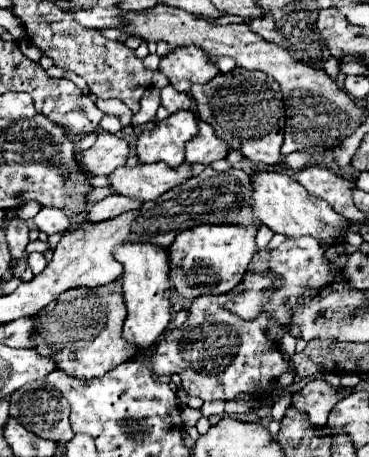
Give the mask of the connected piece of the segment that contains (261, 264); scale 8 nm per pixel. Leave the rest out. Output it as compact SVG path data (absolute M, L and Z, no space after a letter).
M268 246L262 248L261 250L252 257L252 263L248 265L248 269L250 271L255 271L265 276L274 274L268 269L268 261L269 261L269 248Z

